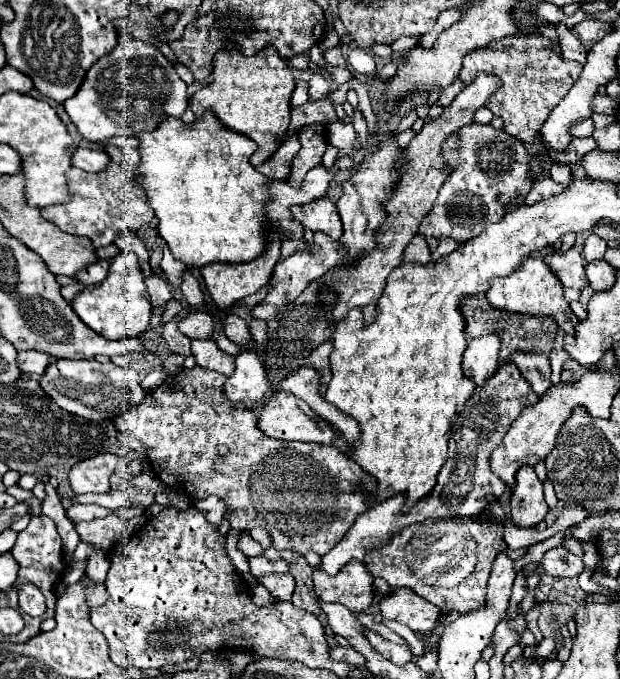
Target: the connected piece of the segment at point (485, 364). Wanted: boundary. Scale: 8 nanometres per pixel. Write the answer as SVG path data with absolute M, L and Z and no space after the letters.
M479 336L473 338L463 354L463 372L473 378L477 386L483 386L483 382L497 370L499 366L499 336Z

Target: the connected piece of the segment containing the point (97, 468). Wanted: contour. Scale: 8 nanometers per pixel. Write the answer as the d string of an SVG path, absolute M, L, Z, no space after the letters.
M99 454L83 460L71 468L69 480L75 494L87 492L109 492L109 476L117 468L119 458L115 454Z

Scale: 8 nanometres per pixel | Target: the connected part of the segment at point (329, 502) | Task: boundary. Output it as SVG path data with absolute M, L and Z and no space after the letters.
M201 366L191 370L183 368L179 374L167 376L165 382L153 392L147 392L143 402L123 412L115 420L115 426L147 446L151 468L165 484L187 492L195 500L209 494L219 496L229 508L231 528L251 530L259 526L269 532L273 548L277 550L289 548L297 554L327 554L327 550L331 550L331 546L347 534L355 518L377 504L375 478L355 460L345 458L345 454L335 446L269 438L257 428L257 414L253 410L231 406L223 394L225 380L227 378L223 374L203 370Z

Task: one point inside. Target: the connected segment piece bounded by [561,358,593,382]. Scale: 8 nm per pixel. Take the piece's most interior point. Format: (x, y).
(572, 371)

